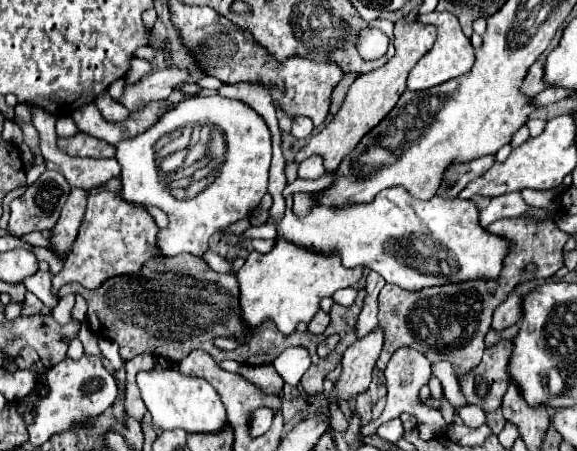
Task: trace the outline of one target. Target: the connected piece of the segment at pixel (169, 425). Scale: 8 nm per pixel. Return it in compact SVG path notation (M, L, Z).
M177 368L169 370L141 370L137 374L137 386L141 390L141 398L147 410L153 416L153 426L159 430L175 430L183 428L185 432L219 432L227 424L225 406L219 400L215 388L195 376L185 376Z

